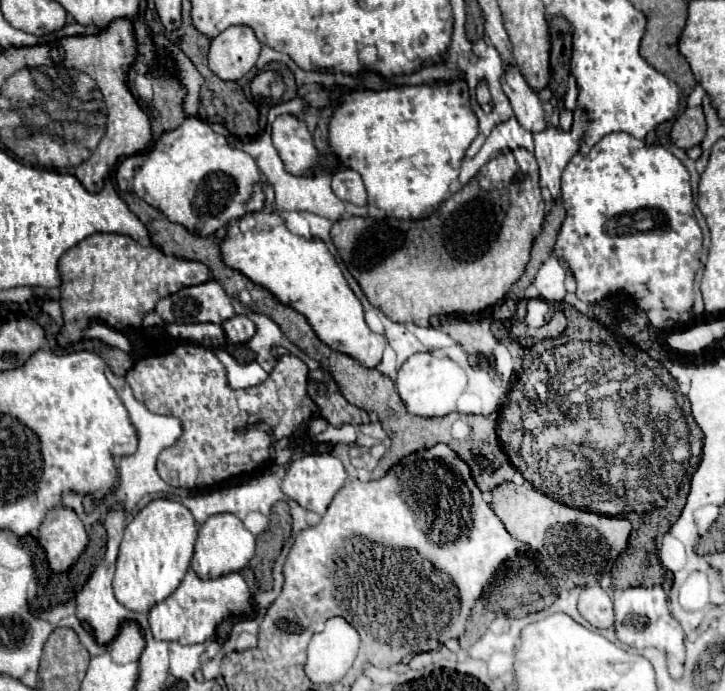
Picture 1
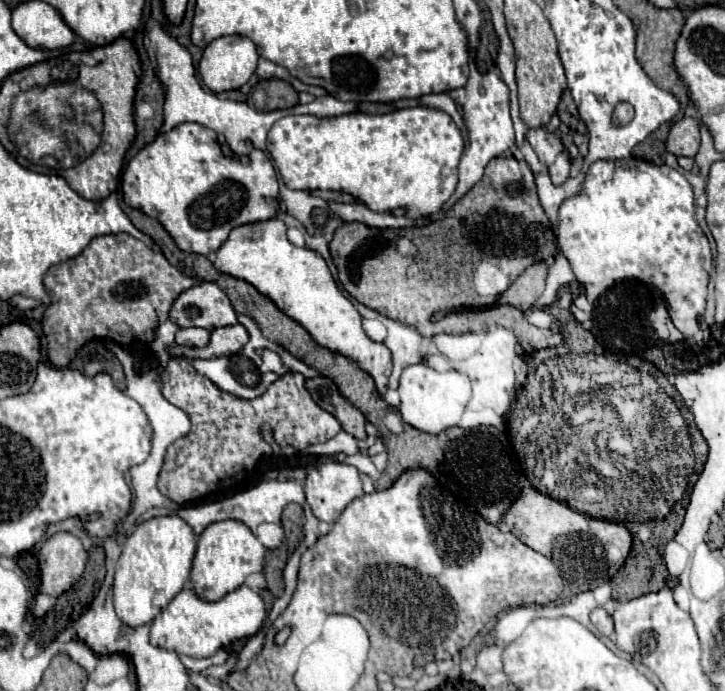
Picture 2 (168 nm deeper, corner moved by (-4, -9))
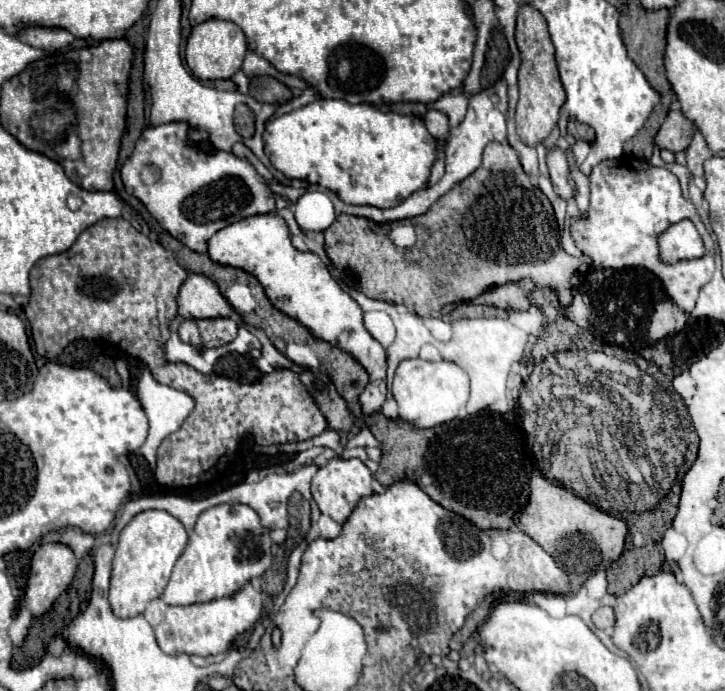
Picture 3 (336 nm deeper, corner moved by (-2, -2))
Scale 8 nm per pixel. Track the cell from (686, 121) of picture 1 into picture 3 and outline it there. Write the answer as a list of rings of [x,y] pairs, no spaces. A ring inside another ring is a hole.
[[[668,112],[654,142],[670,152],[682,152],[688,148],[694,130],[694,124],[682,112]]]

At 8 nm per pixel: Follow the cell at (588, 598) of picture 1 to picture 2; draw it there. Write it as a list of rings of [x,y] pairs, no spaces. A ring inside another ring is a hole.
[[[598,607],[590,613],[590,619],[592,619],[592,625],[600,631],[600,635],[604,637],[612,637],[614,635],[614,623],[612,623],[612,617],[606,613],[606,609]]]

